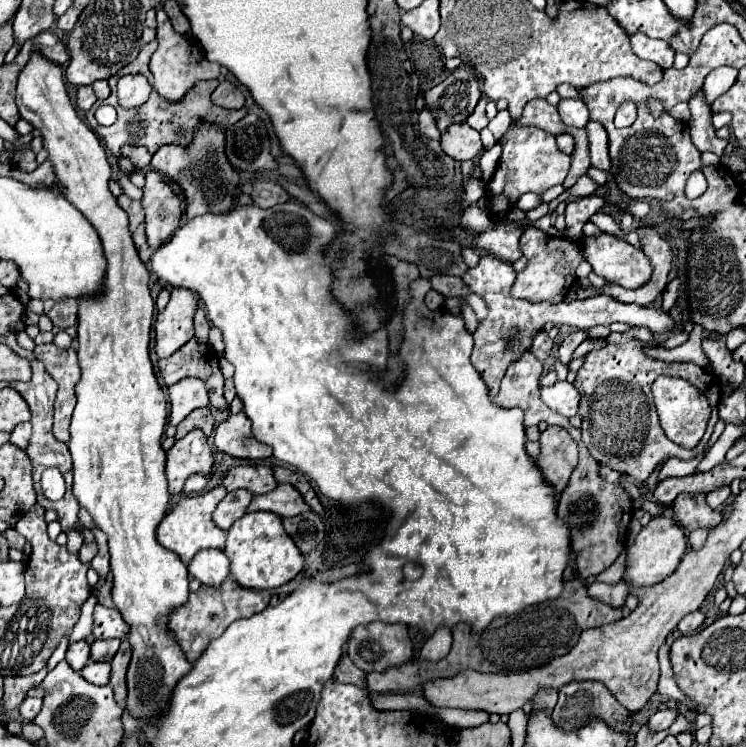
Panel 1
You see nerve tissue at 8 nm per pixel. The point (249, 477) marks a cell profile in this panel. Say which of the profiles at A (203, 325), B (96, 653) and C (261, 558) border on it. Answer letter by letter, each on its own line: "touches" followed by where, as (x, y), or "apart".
A: apart
B: apart
C: apart

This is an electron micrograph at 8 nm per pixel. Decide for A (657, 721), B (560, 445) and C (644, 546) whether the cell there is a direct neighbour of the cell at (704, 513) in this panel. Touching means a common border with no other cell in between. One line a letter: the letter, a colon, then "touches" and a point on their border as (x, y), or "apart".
A: apart
B: apart
C: touches (679, 525)

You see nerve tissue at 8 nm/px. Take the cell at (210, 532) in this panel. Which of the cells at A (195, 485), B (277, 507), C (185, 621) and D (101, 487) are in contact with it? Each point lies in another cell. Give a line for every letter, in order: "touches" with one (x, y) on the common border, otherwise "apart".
A: touches (192, 494)
B: apart
C: apart
D: touches (163, 545)

